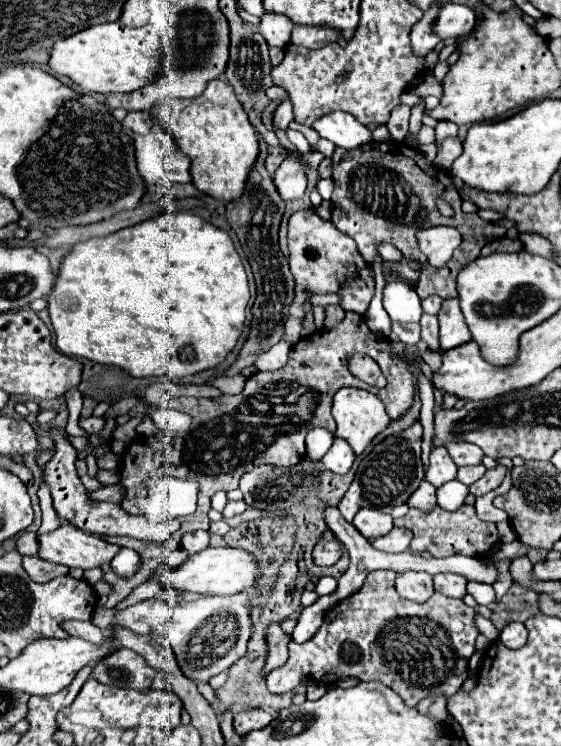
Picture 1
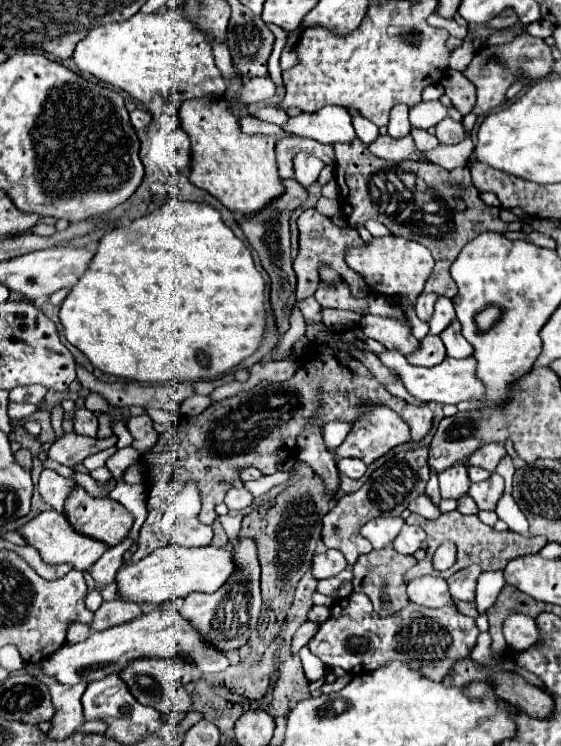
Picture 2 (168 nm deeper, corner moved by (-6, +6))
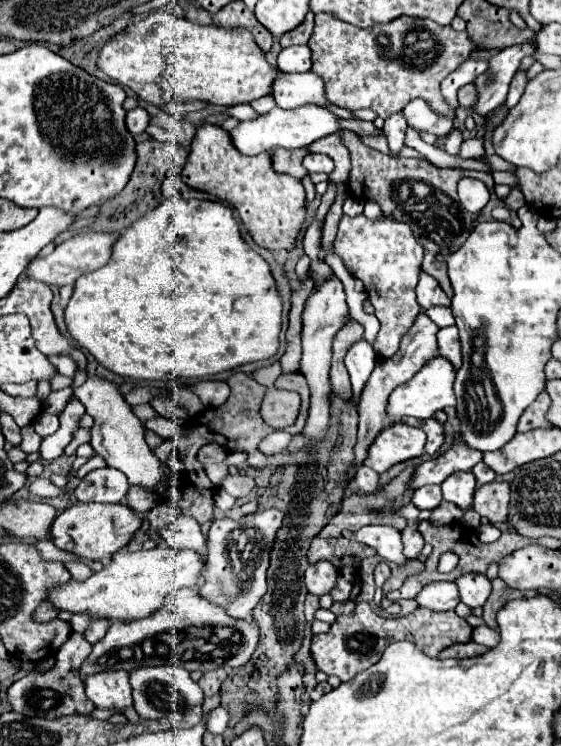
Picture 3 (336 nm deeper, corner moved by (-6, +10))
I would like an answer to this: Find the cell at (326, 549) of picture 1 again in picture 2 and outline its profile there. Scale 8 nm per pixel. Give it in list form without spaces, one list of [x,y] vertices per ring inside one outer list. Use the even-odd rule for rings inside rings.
[[[327,550],[323,554],[313,556],[313,576],[317,580],[333,578],[341,574],[345,568],[347,568],[347,560],[343,558],[343,554],[339,554],[339,550]]]

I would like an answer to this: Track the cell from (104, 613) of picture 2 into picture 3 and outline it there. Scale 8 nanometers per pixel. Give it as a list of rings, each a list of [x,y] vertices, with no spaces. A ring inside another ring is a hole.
[[[91,620],[91,624],[89,624],[87,630],[83,632],[83,638],[85,638],[87,642],[95,644],[95,642],[99,642],[99,640],[105,636],[107,628],[109,628],[107,620]]]

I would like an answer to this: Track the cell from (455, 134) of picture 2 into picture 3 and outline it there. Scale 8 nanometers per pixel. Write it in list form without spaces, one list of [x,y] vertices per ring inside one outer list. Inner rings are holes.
[[[451,130],[449,136],[447,136],[447,146],[445,150],[451,154],[451,156],[459,156],[459,150],[461,150],[461,142],[463,142],[463,136],[459,130]]]

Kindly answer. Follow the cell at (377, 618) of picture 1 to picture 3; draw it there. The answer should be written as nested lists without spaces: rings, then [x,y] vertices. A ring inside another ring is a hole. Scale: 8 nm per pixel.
[[[359,602],[353,616],[339,616],[337,622],[331,626],[327,634],[313,636],[311,652],[317,668],[329,676],[339,676],[341,682],[347,682],[355,678],[359,672],[373,666],[383,650],[393,640],[411,640],[415,642],[427,656],[435,658],[443,648],[457,644],[457,642],[469,642],[471,640],[471,626],[459,618],[455,612],[431,612],[427,608],[417,608],[409,616],[403,618],[381,618],[371,610],[369,604]]]

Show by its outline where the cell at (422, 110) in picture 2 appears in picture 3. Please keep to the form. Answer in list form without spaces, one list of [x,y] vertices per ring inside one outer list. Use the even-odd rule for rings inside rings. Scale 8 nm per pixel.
[[[411,100],[405,110],[403,110],[403,116],[407,118],[407,122],[417,130],[417,132],[431,132],[435,136],[445,136],[451,132],[453,128],[453,120],[449,118],[441,118],[437,116],[429,104],[425,100]]]

